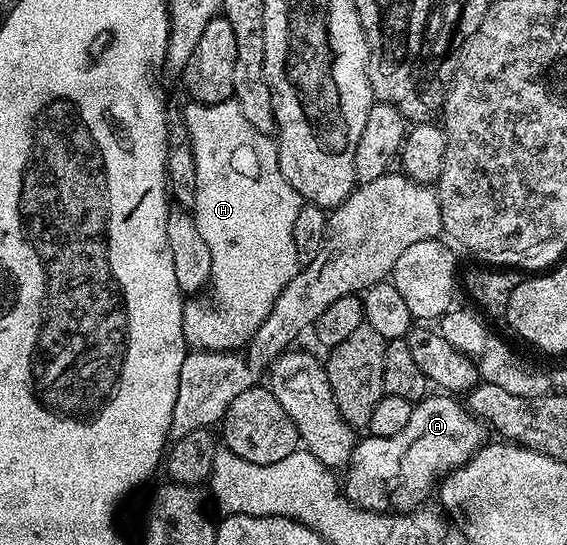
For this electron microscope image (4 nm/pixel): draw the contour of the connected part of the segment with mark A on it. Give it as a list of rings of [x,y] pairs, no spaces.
[[[433,393],[412,406],[409,424],[393,437],[365,436],[356,444],[343,488],[352,502],[379,512],[407,513],[446,474],[465,464],[486,442],[486,426],[454,396]]]

